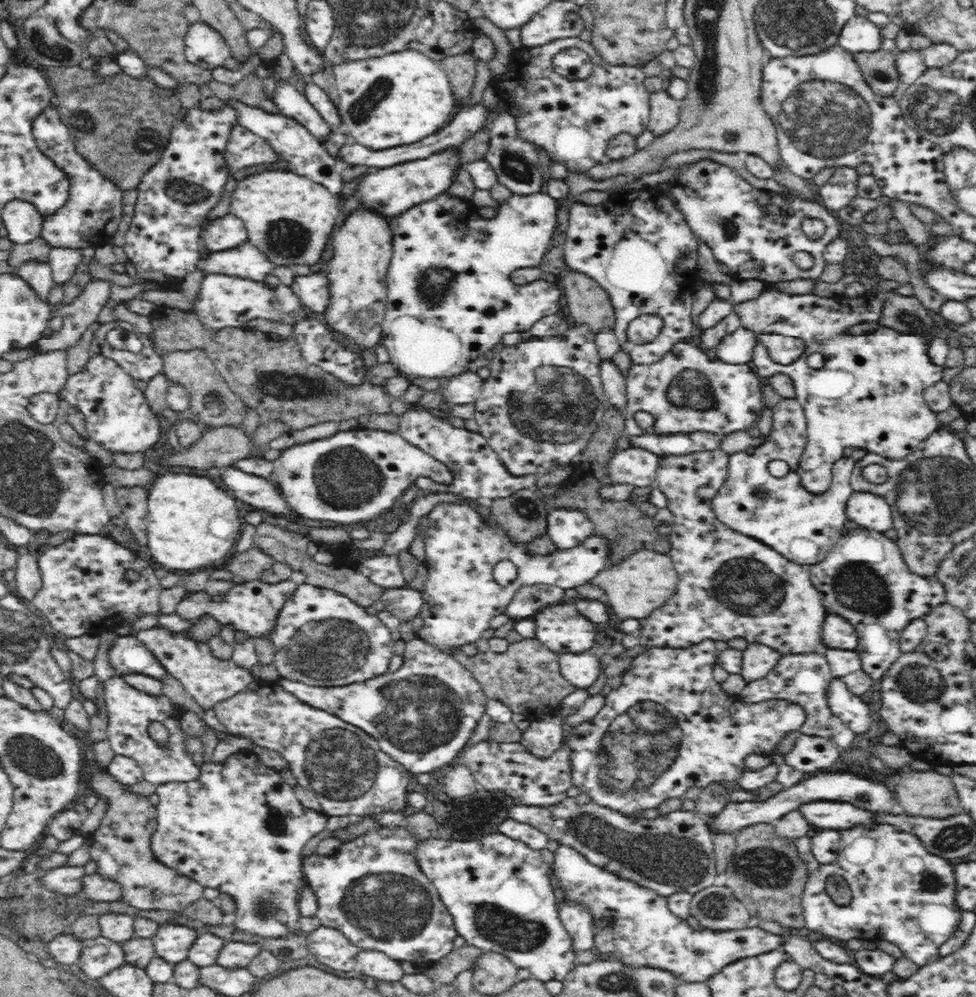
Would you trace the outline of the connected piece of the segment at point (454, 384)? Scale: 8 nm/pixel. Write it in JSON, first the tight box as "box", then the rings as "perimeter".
{"box":[442,371,484,409],"perimeter":[[[471,371],[452,377],[442,385],[442,398],[450,406],[459,404],[471,409],[481,394],[484,381],[477,373]]]}

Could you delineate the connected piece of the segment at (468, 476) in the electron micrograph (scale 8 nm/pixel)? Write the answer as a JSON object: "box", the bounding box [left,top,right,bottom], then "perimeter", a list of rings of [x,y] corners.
{"box":[398,403,537,501],"perimeter":[[[410,403],[406,412],[399,417],[398,432],[402,438],[442,462],[452,475],[450,484],[442,484],[426,477],[416,480],[415,485],[422,490],[428,493],[452,493],[464,498],[491,501],[510,496],[518,490],[535,488],[537,477],[510,474],[497,452],[489,445],[488,439],[479,432],[456,428],[450,424],[448,418],[438,418],[420,404]]]}

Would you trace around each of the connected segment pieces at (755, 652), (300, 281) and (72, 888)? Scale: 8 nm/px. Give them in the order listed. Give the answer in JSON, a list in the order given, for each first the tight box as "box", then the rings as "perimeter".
[{"box":[741,643,784,683],"perimeter":[[[749,643],[743,653],[744,670],[741,675],[748,683],[769,676],[784,658],[778,649],[762,643]]]},{"box":[291,258,331,315],"perimeter":[[[331,258],[327,262],[327,270],[326,271],[318,271],[318,272],[310,273],[309,275],[295,277],[295,282],[291,287],[291,289],[294,291],[294,294],[301,300],[301,302],[304,305],[310,307],[315,312],[315,314],[317,314],[317,315],[321,315],[323,312],[326,312],[329,309],[329,304],[331,303],[331,302],[329,302],[329,300],[331,299],[331,282],[329,281],[329,262],[330,261],[331,261]]]},{"box":[44,865,86,895],"perimeter":[[[64,865],[46,871],[44,881],[45,886],[50,890],[61,892],[62,894],[78,895],[85,890],[84,878],[86,878],[86,868],[82,865]]]}]

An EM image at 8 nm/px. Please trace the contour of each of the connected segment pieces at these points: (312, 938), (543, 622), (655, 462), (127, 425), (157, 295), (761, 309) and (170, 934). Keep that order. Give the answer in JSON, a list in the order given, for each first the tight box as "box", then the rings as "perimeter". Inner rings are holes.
[{"box":[307,925,361,972],"perimeter":[[[324,925],[308,933],[307,948],[312,950],[313,956],[322,964],[344,972],[354,970],[356,955],[361,951],[361,948],[352,944],[343,932]]]},{"box":[533,605,594,653],"perimeter":[[[551,605],[533,616],[534,638],[556,653],[580,653],[594,647],[594,628],[574,606]]]},{"box":[610,446,662,486],"perimeter":[[[639,446],[620,449],[611,460],[610,474],[620,484],[654,486],[661,458],[662,456]]]},{"box":[63,355,162,453],"perimeter":[[[98,355],[90,358],[80,374],[70,375],[69,382],[63,388],[63,398],[84,414],[89,436],[111,453],[143,453],[154,448],[162,438],[161,414],[153,411],[145,392],[140,391],[134,382],[134,376],[128,375],[118,363]]]},{"box":[143,268,206,311],"perimeter":[[[199,268],[189,275],[186,275],[180,282],[179,289],[175,291],[146,291],[143,294],[143,300],[148,302],[157,302],[160,306],[178,308],[182,311],[189,311],[192,308],[192,302],[196,298],[196,290],[204,280],[206,272]]]},{"box":[734,289,942,495],"perimeter":[[[778,289],[766,290],[758,298],[735,305],[734,309],[741,316],[746,329],[763,336],[784,335],[802,339],[804,353],[789,365],[776,364],[764,344],[755,348],[754,370],[760,376],[786,374],[793,380],[796,400],[802,405],[807,418],[807,443],[800,456],[797,473],[801,484],[814,495],[826,492],[833,481],[834,463],[843,461],[844,448],[865,448],[890,460],[905,459],[925,441],[929,435],[942,428],[936,418],[937,413],[927,404],[925,389],[942,381],[942,369],[934,365],[928,357],[926,339],[920,336],[906,335],[886,326],[861,335],[852,335],[848,329],[862,323],[878,323],[882,320],[887,300],[880,296],[863,296],[850,298],[838,296],[828,298],[814,293],[805,295],[788,294]],[[784,318],[785,323],[779,320]],[[812,352],[824,355],[825,363],[820,369],[812,369],[806,358]]]},{"box":[151,923,199,965],"perimeter":[[[170,923],[161,925],[158,934],[151,939],[157,956],[175,965],[189,958],[190,947],[199,936],[198,927],[195,930],[179,923]]]}]

